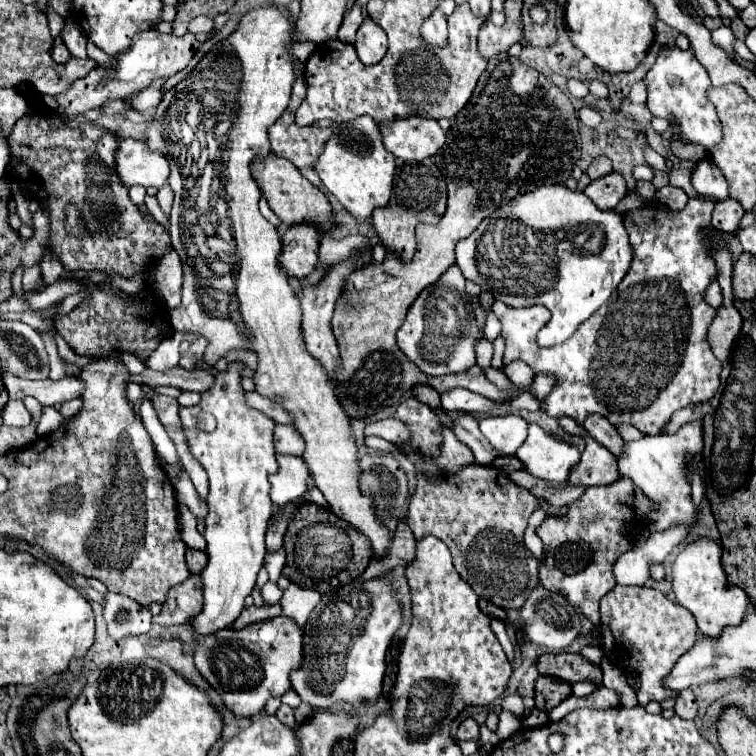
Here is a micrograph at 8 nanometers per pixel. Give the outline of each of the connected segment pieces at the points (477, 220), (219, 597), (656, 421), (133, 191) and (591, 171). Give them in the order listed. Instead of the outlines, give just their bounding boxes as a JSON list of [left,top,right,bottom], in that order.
[[331,52,581,418],[181,362,277,636],[493,198,721,436],[128,185,147,211],[587,158,613,180]]

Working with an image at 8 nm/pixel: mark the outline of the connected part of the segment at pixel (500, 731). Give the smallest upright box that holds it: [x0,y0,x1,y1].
[497,710,521,740]

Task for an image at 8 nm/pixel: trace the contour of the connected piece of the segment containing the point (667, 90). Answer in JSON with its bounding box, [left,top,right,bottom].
[647,48,721,150]

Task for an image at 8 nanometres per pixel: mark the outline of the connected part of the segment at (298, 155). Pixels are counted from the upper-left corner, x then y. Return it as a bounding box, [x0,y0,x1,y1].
[269,78,333,168]

